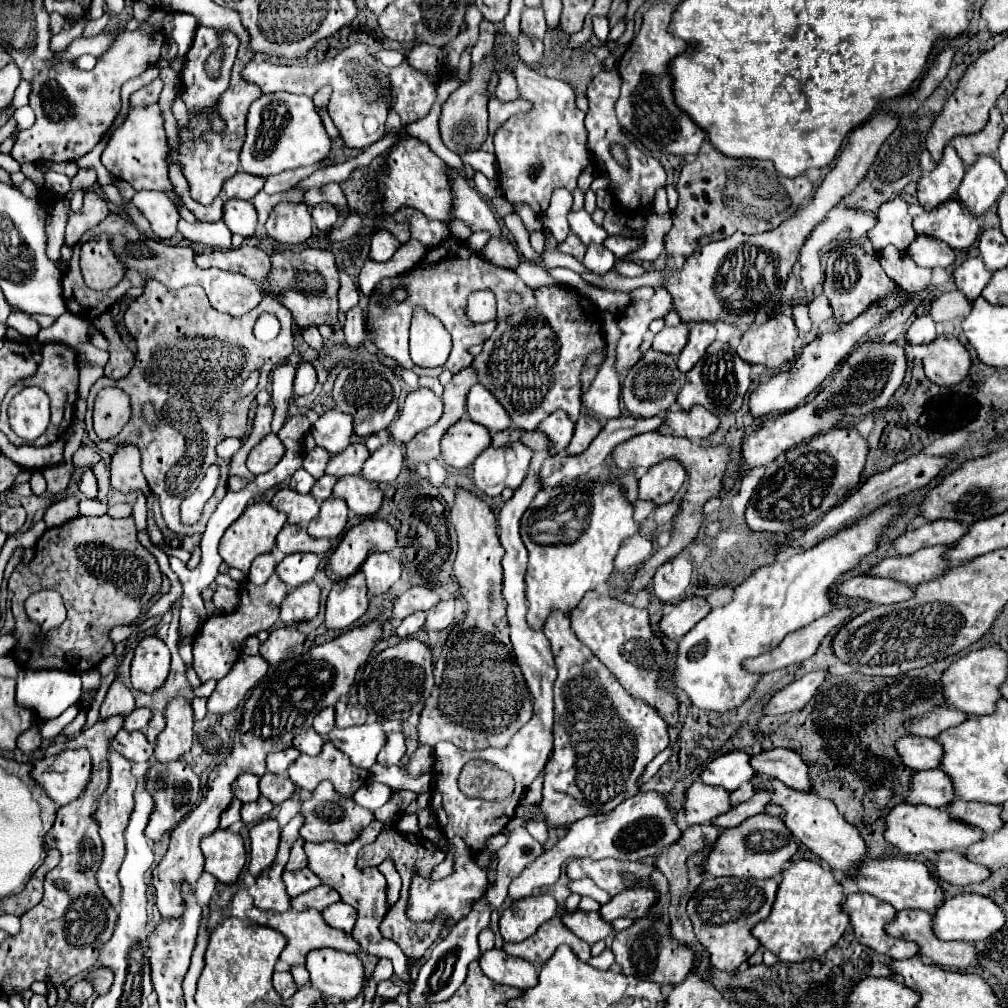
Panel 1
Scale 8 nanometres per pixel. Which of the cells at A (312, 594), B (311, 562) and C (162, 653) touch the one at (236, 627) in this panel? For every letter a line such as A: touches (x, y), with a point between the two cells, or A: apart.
A: touches (282, 602)
B: touches (282, 580)
C: apart

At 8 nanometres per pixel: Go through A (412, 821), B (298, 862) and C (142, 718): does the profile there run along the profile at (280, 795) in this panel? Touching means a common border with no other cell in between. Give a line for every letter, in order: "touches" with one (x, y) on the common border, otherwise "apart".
A: apart
B: apart
C: apart

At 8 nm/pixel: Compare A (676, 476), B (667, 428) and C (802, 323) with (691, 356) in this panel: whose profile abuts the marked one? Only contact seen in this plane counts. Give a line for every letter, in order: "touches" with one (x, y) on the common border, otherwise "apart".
A: apart
B: apart
C: apart

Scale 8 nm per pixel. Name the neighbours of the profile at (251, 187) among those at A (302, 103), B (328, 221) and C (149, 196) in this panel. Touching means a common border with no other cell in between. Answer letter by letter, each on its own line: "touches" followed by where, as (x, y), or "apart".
A: touches (254, 175)
B: apart
C: apart

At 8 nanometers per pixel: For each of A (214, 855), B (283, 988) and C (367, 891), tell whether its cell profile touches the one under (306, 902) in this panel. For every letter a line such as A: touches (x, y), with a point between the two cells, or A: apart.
A: apart
B: apart
C: touches (333, 888)

